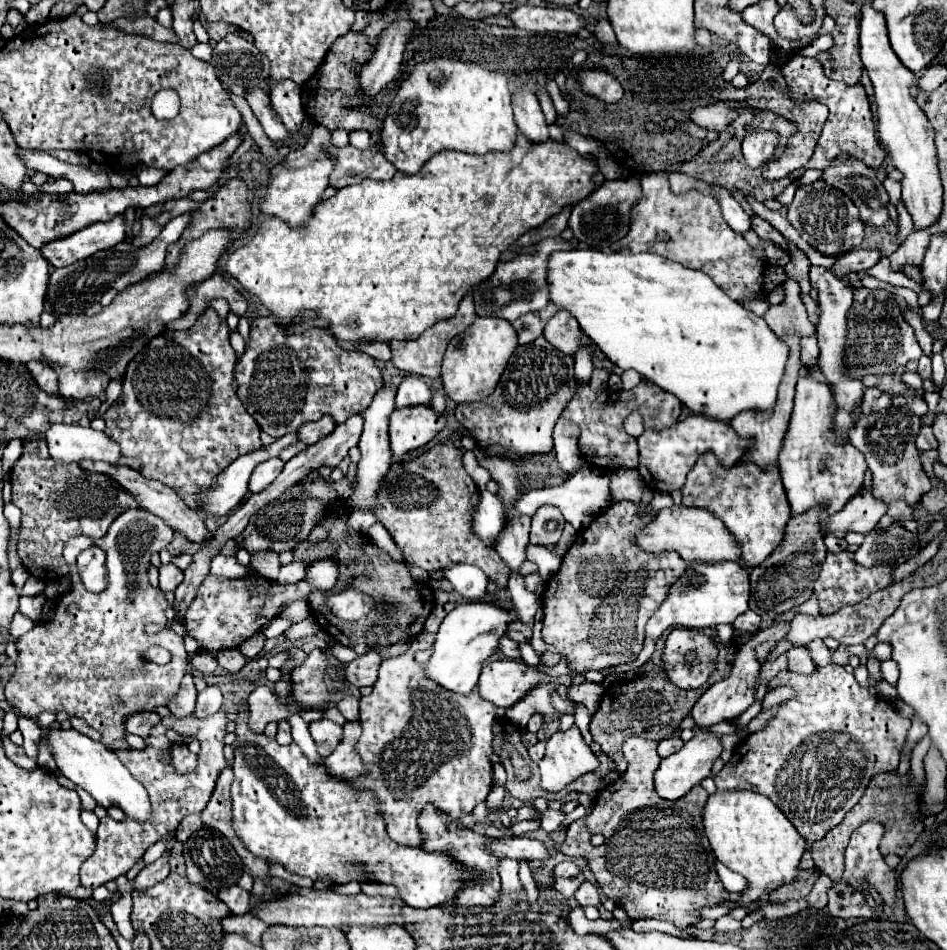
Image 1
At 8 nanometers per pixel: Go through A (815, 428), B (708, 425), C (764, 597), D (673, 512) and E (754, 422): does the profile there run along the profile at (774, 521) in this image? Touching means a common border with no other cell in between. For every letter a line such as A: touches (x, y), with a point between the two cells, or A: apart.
A: touches (784, 490)
B: touches (717, 459)
C: touches (769, 554)
D: touches (721, 521)
E: touches (757, 464)

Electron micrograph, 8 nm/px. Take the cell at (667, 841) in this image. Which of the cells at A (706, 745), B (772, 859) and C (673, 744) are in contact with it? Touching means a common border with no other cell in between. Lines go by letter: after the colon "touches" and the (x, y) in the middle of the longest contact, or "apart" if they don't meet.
A: touches (662, 797)
B: touches (704, 829)
C: touches (657, 750)

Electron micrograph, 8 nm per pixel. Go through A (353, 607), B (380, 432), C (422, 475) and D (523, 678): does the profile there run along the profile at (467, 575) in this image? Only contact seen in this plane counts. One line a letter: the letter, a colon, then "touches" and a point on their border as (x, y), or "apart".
A: apart
B: apart
C: touches (470, 564)
D: apart

